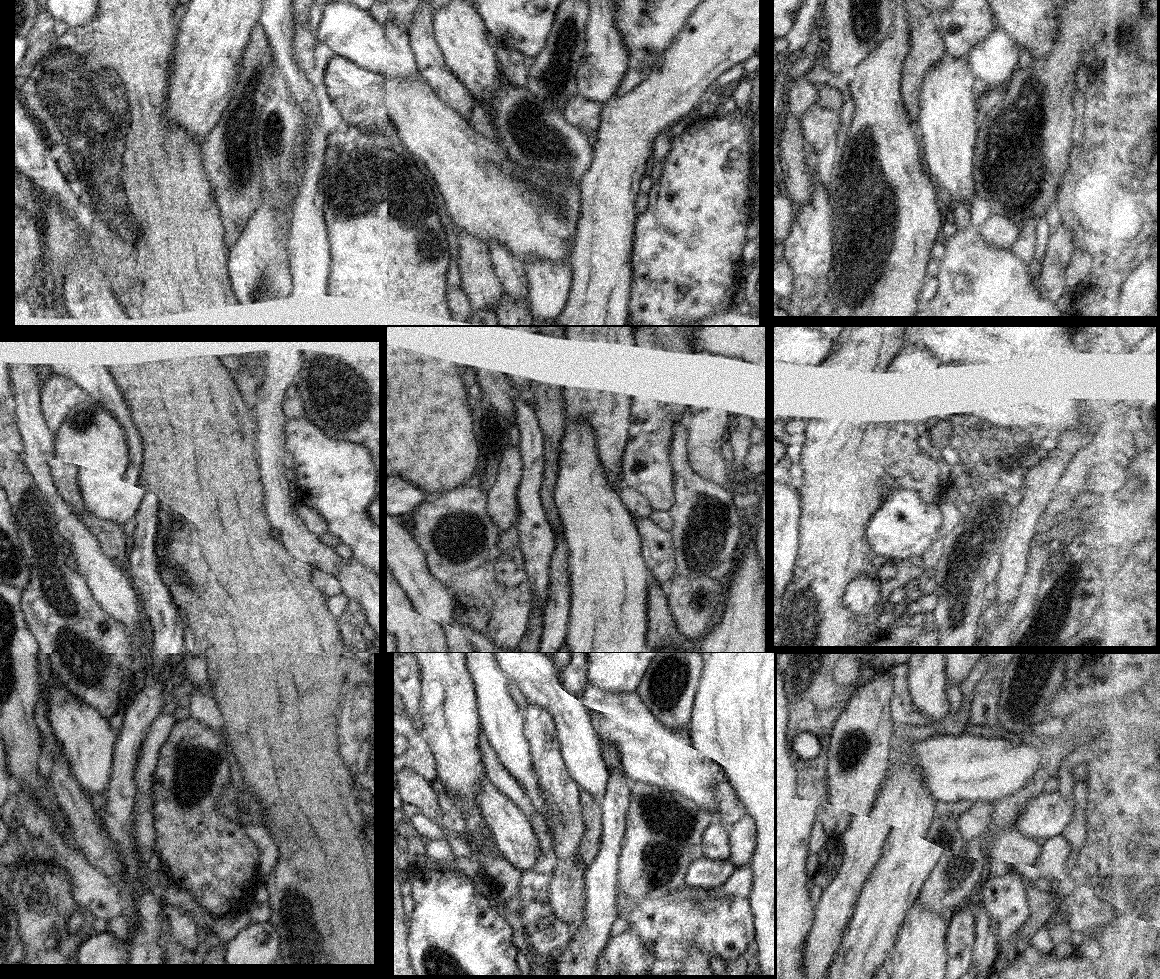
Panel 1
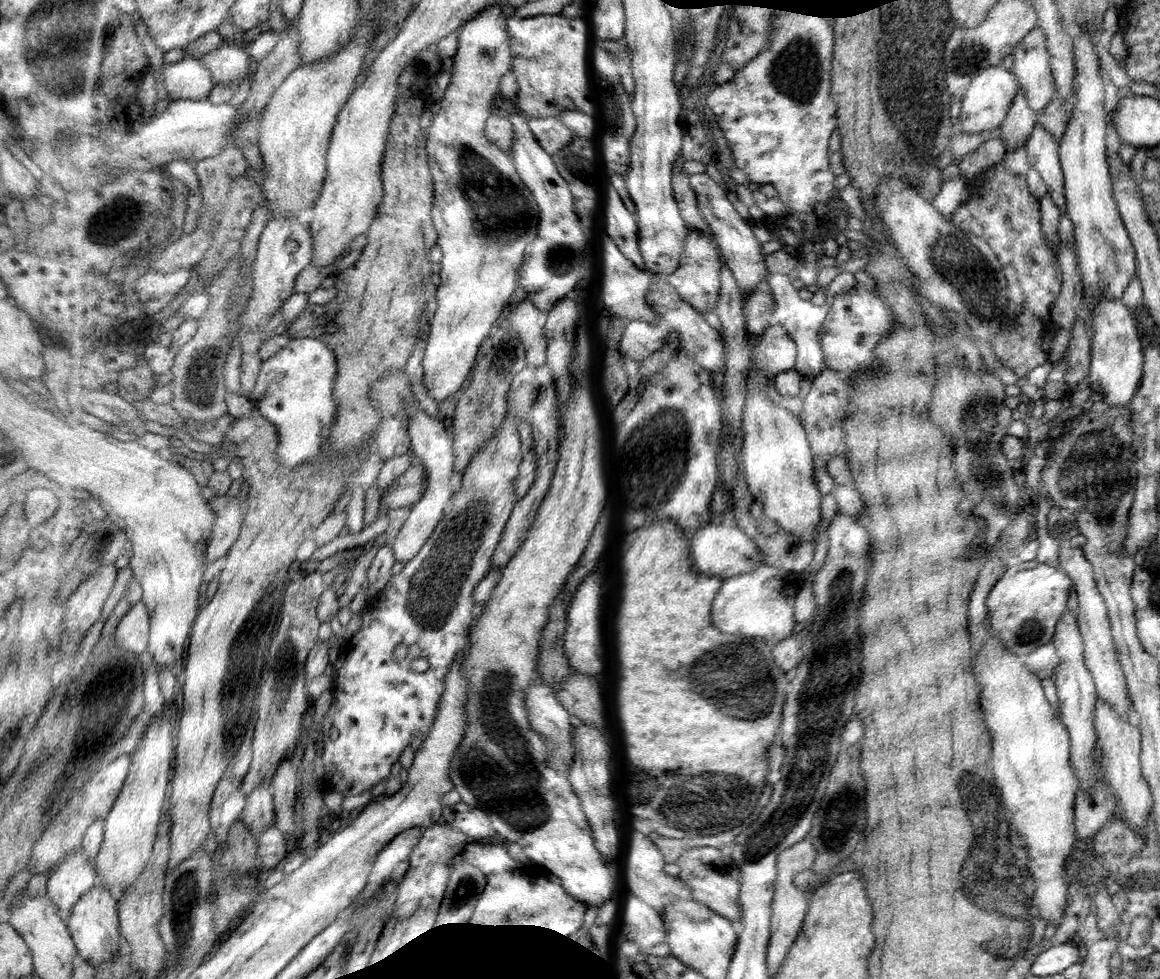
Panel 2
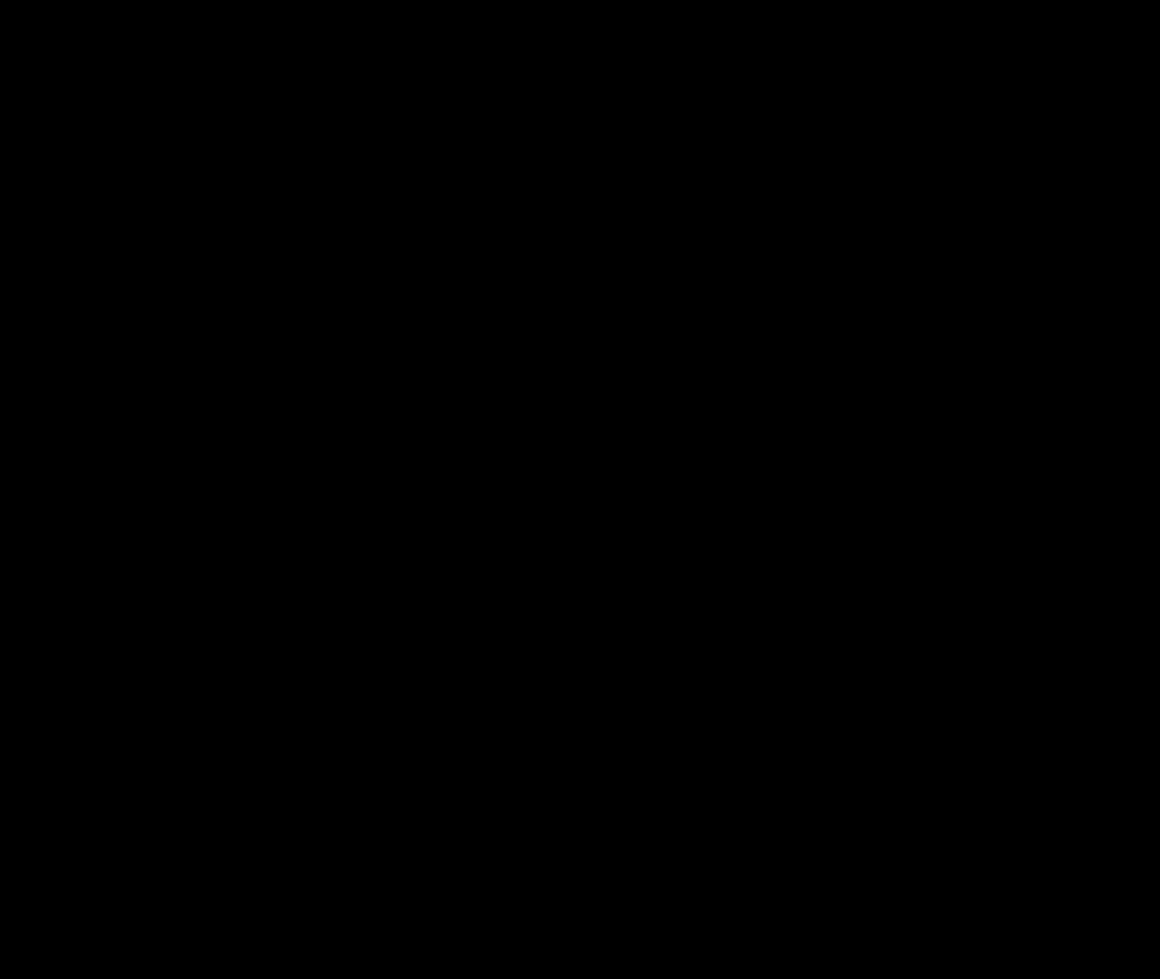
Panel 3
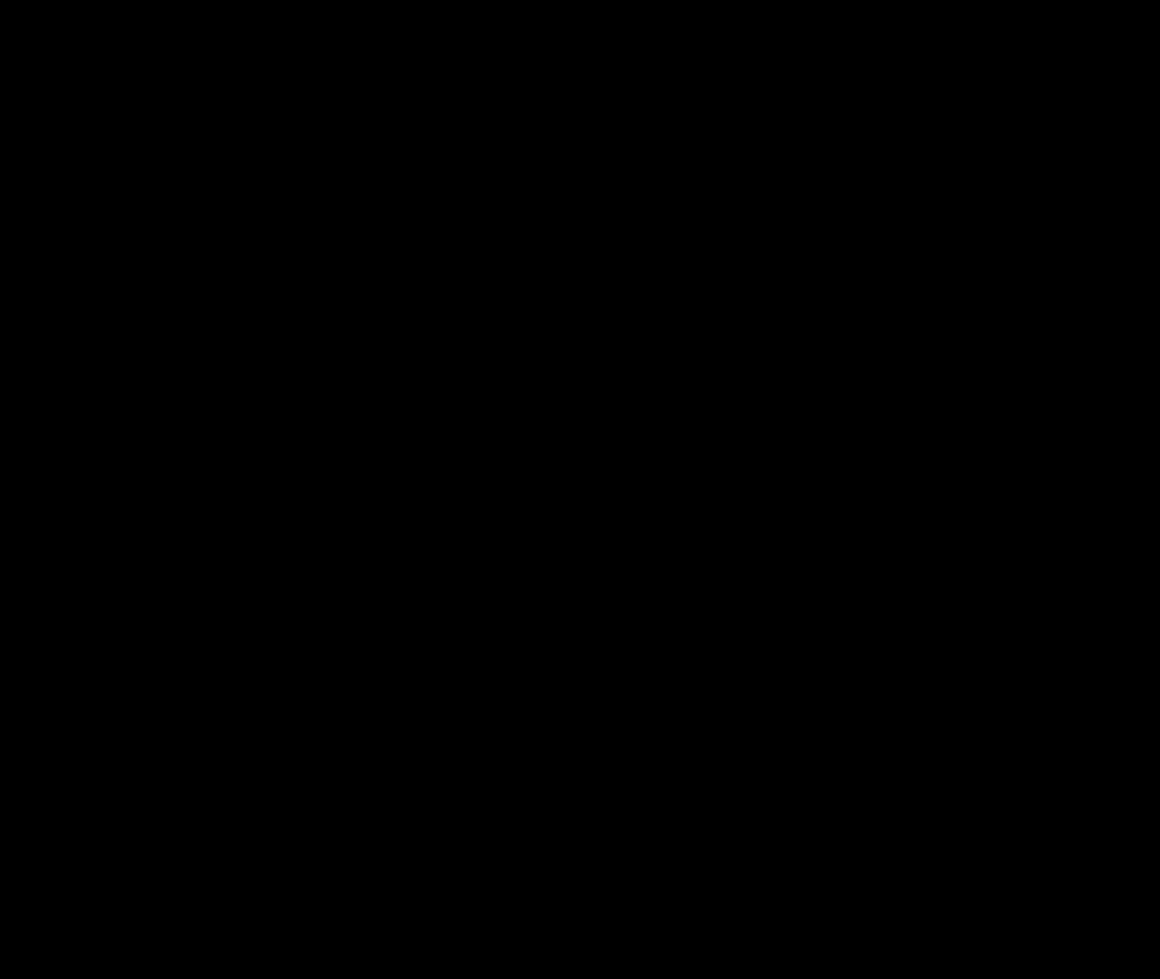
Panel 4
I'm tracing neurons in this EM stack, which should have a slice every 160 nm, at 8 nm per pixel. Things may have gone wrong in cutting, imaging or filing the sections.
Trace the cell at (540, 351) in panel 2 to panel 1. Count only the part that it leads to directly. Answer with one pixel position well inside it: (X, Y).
(693, 603)

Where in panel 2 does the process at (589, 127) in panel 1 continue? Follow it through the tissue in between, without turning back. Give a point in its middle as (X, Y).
(470, 820)

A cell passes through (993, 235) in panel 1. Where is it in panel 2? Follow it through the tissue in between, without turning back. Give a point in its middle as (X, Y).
(133, 630)

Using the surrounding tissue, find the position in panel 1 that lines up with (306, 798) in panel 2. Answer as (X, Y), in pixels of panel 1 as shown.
(751, 120)

